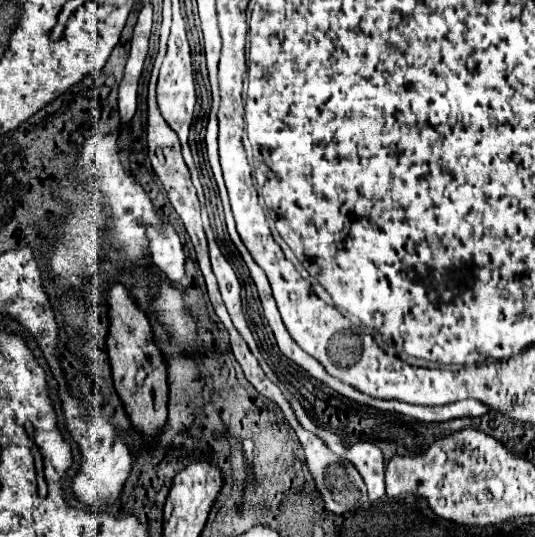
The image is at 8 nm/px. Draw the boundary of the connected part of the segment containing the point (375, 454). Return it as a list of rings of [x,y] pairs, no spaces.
[[[314,425],[312,431],[336,453],[340,459],[350,461],[356,465],[358,473],[362,475],[366,487],[368,487],[368,497],[370,501],[378,501],[384,495],[384,457],[382,451],[370,443],[370,441],[358,441],[352,447],[346,447],[336,433],[332,433],[326,427]]]

